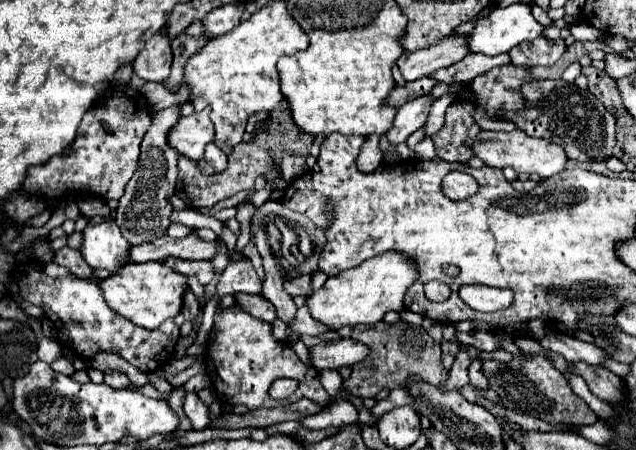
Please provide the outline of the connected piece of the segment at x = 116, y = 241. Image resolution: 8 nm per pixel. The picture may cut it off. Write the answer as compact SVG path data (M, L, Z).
M103 221L83 229L83 243L79 251L89 267L111 269L111 273L115 273L121 269L121 259L127 255L127 249L129 243L115 223Z

